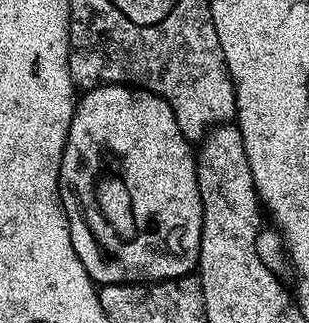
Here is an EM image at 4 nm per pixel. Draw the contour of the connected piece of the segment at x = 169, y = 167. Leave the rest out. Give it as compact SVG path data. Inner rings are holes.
M100 84L90 87L84 94L87 95L84 98L82 95L76 101L73 120L69 124L69 136L63 149L63 159L59 169L59 195L63 201L63 210L67 213L69 220L73 248L85 272L91 277L92 282L104 286L111 286L114 282L132 284L166 282L168 278L190 275L199 265L203 209L201 208L201 192L197 188L196 155L193 153L192 143L188 142L177 124L177 116L173 116L173 108L169 108L169 104L161 96L130 84Z

